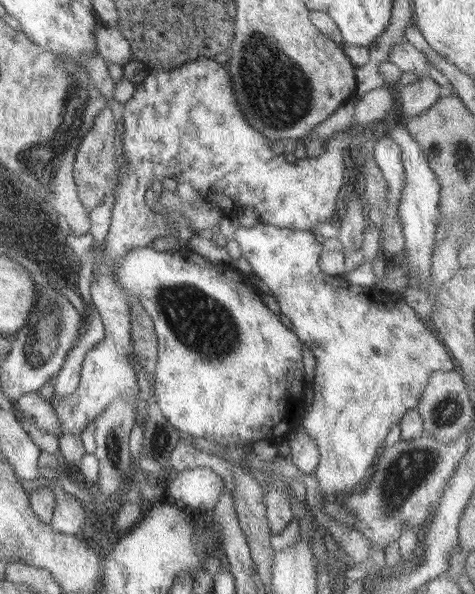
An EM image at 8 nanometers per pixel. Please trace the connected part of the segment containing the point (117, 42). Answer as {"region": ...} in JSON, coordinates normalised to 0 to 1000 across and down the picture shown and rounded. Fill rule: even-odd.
{"region":[[[219,35],[202,39],[202,86],[227,106],[261,111],[274,104],[276,79],[255,52]]]}

